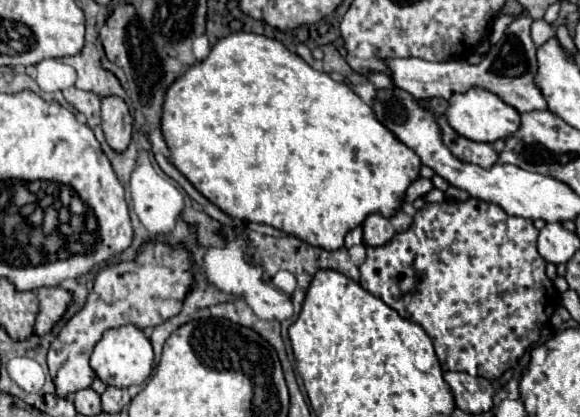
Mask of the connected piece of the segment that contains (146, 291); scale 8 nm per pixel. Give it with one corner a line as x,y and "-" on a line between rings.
151,242
143,246
133,262
121,262
103,268
95,276
93,292
87,296
85,308
77,312
51,342
47,364
49,374
55,382
57,398
67,398
71,396
71,392
79,392
91,386
91,382
95,380
95,372
89,366
89,356
105,330
125,324
147,328
163,324
165,320
177,316
183,306
183,298
193,282
189,268
191,256
185,248
171,248
161,242

